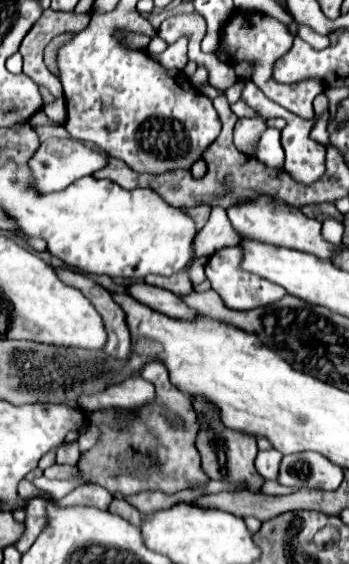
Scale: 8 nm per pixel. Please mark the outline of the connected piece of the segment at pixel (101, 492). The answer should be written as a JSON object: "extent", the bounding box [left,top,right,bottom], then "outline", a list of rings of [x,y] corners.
{"extent":[58,485,112,509],"outline":[[[82,485],[76,491],[68,493],[62,501],[58,501],[62,507],[64,505],[92,505],[98,509],[108,509],[112,501],[112,495],[100,487],[100,485]]]}

